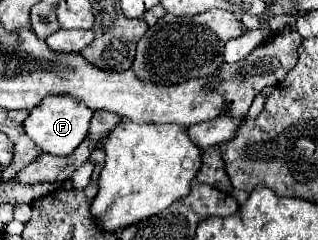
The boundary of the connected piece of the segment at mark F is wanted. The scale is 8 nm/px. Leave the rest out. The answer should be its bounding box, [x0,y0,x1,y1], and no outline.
[25,95,93,157]

